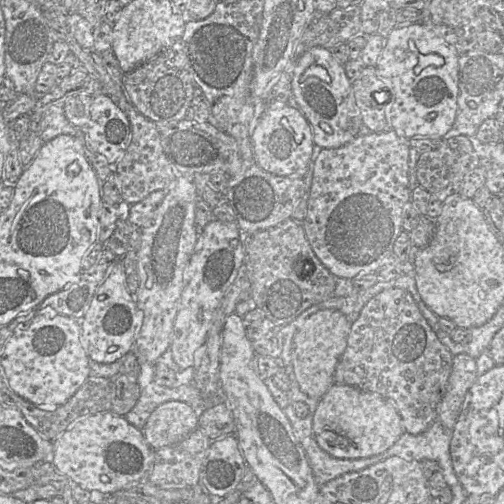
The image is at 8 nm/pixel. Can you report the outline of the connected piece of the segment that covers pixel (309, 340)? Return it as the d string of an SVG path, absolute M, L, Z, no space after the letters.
M322 309L309 316L297 330L293 340L293 367L300 389L320 399L334 384L335 368L347 346L351 322L338 310Z

